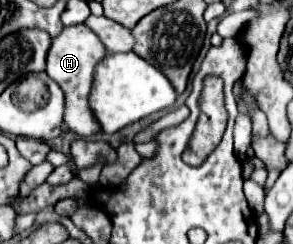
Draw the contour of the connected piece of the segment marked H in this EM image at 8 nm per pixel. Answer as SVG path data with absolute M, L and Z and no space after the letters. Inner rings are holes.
M73 25L73 27L63 27L61 35L55 37L51 41L51 47L47 51L47 75L63 89L65 93L65 113L63 113L63 121L69 127L69 131L81 135L81 137L89 137L93 133L99 133L101 127L95 121L89 105L87 105L87 97L89 97L89 89L91 89L91 81L93 81L93 71L95 65L105 57L105 47L99 41L99 37L87 27L87 25Z

